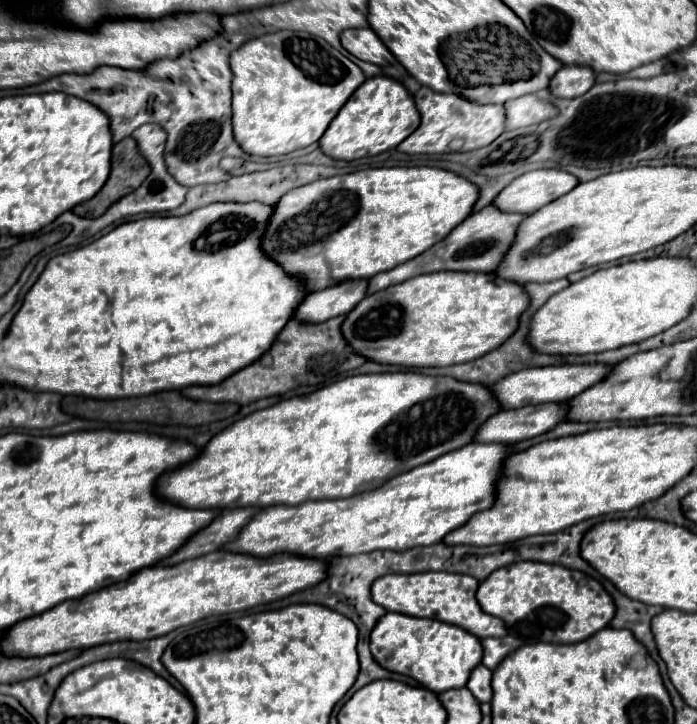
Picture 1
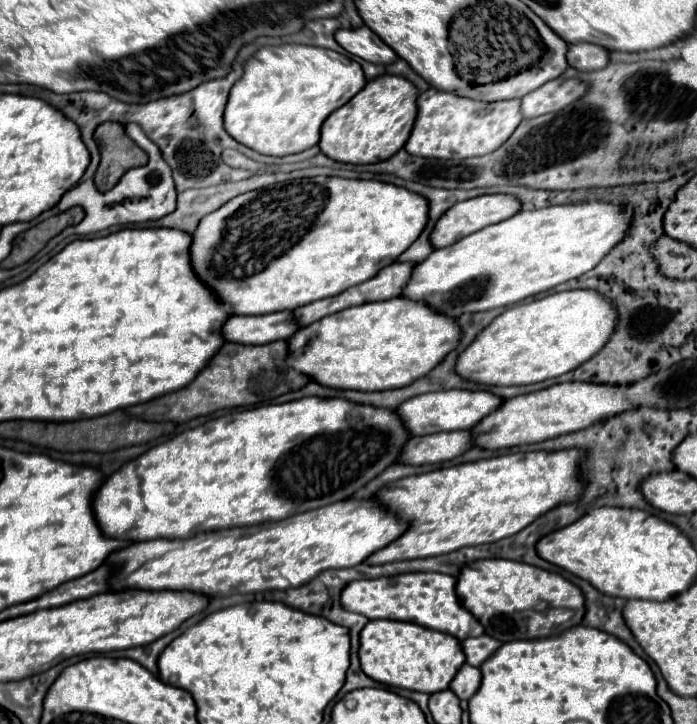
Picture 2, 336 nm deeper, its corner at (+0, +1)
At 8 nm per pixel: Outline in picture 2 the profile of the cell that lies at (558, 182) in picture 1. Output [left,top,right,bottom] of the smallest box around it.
[429,194,519,248]

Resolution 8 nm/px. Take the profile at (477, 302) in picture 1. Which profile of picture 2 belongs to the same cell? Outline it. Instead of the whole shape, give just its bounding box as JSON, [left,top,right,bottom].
[287,298,461,392]

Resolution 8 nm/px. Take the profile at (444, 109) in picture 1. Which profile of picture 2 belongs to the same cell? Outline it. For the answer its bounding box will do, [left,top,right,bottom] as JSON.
[405,88,521,158]

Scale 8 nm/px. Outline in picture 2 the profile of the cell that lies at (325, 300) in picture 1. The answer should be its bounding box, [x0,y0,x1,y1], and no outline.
[221,312,297,344]

